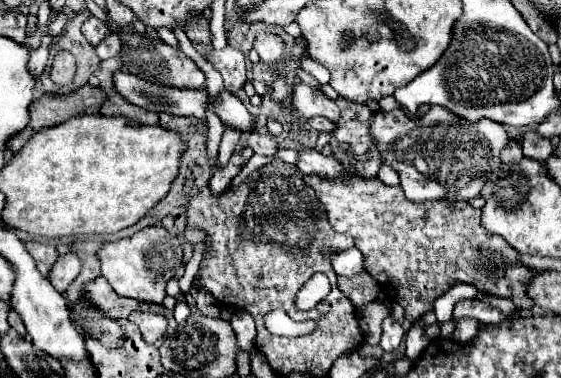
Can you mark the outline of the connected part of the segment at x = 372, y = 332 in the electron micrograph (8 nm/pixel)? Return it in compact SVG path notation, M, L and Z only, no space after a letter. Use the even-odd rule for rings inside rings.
M373 301L358 308L357 311L365 342L378 345L382 334L381 324L389 313L388 308L384 304Z

